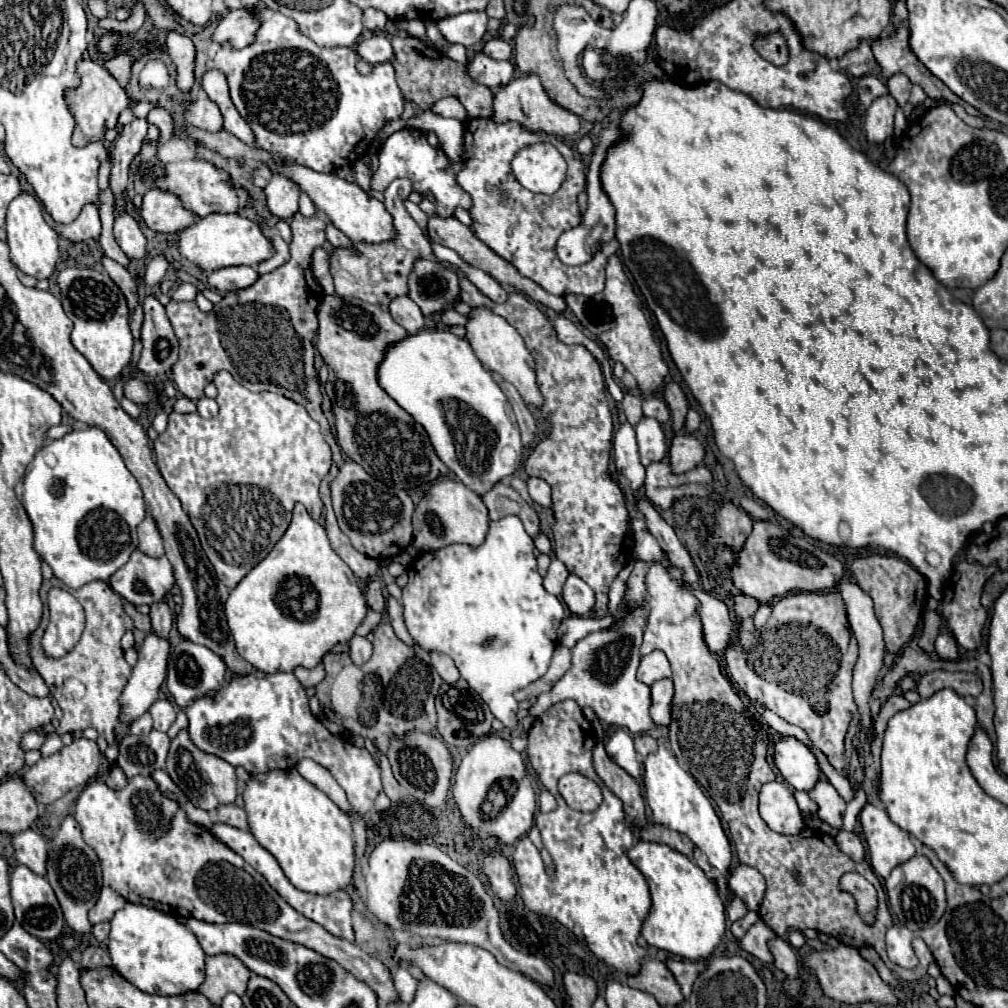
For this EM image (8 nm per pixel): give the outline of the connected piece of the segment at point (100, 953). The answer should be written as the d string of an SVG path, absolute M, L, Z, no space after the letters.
M87 946L83 950L83 956L81 956L81 966L83 968L111 966L111 958L109 958L109 954L103 948L99 948L99 946Z

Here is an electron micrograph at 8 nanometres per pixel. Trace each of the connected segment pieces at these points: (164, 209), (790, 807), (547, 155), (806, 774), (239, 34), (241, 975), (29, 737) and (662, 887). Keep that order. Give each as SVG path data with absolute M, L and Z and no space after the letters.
M157 188L145 192L139 212L147 228L163 234L177 234L177 230L185 230L185 226L197 222L197 216L185 210L177 196Z
M767 782L761 788L759 814L765 824L779 834L797 834L805 826L791 788L781 782Z
M533 144L511 162L519 182L539 194L553 194L565 180L565 160L551 144Z
M779 736L773 746L773 760L781 776L795 790L811 790L819 780L819 766L811 750L793 736Z
M231 10L227 16L221 18L219 26L213 32L215 44L229 44L233 48L245 48L253 42L255 32L261 24L261 16L249 14L247 10Z
M219 954L205 958L205 964L205 982L201 984L199 992L209 998L213 1006L221 1006L221 998L225 998L229 992L243 996L251 972L237 958Z
M27 732L25 734L25 738L21 740L21 748L25 750L25 752L29 752L29 750L39 750L41 748L41 744L45 742L45 734L41 734L41 732Z
M639 840L629 850L629 860L641 870L651 892L651 910L641 926L641 934L647 944L687 960L707 958L727 928L725 908L713 882L707 880L693 860L663 844Z

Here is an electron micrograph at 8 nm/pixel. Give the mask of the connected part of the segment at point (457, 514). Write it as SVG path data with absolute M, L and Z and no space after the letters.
M455 478L437 480L413 512L413 546L423 552L433 552L443 546L463 542L469 546L481 546L489 528L487 508L479 494L463 486Z

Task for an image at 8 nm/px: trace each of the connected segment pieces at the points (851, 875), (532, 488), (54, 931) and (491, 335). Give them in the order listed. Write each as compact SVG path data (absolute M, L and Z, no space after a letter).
M847 872L839 880L839 888L855 898L857 912L865 922L875 920L875 906L877 906L877 894L871 882L867 882L861 874L857 872Z
M529 476L529 478L527 478L527 488L529 488L529 496L531 496L537 504L541 504L541 506L545 506L545 508L551 506L551 486L549 486L545 480Z
M17 866L11 874L11 898L13 898L13 908L15 908L15 918L17 922L35 938L39 940L55 940L61 936L65 920L61 914L61 906L53 894L53 888L43 876L33 874L27 866Z
M485 306L471 308L465 330L467 330L467 340L469 340L471 348L473 348L473 352L477 354L477 358L481 360L481 364L487 370L497 372L507 382L511 382L519 390L525 404L535 404L535 406L543 404L541 392L539 392L539 388L535 384L535 362L533 362L529 350L525 348L523 338L519 336L519 332L505 318L493 314L491 308L485 308Z

